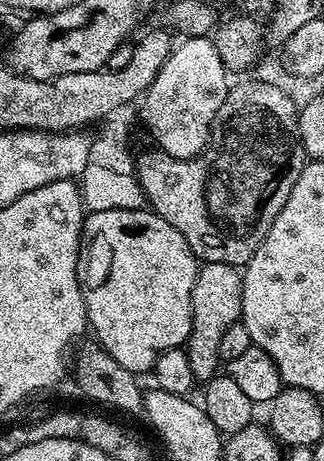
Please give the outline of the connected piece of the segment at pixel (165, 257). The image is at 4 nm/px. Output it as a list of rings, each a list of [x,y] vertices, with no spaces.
[[[151,209],[89,213],[80,233],[76,271],[91,333],[96,333],[95,341],[107,354],[114,356],[122,368],[137,376],[147,375],[162,352],[179,350],[187,343],[192,331],[192,293],[198,259],[190,244],[186,244],[186,236],[153,214]]]

